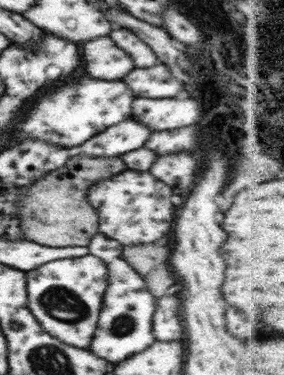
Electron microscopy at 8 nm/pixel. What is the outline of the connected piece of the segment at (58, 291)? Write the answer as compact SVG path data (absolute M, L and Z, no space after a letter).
M94 255L78 259L50 261L25 272L28 289L28 307L41 328L62 343L88 349L97 329L99 311L106 291L106 265Z

